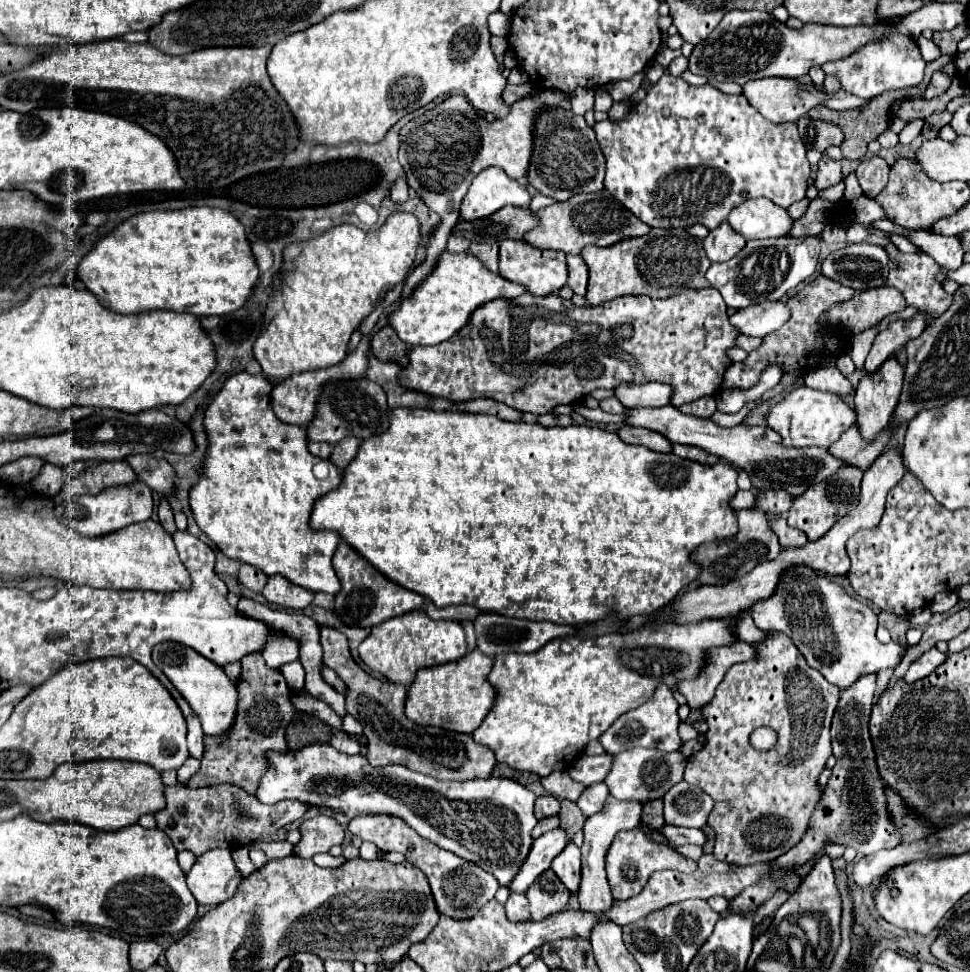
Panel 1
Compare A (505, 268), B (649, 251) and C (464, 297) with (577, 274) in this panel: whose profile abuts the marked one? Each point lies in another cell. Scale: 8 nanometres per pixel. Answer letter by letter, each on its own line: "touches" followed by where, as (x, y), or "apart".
A: touches (567, 268)
B: touches (587, 272)
C: apart

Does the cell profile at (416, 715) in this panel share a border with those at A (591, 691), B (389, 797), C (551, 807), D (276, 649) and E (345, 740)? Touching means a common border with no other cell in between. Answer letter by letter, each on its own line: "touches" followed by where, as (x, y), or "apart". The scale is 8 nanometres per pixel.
A: touches (496, 696)
B: apart
C: apart
D: apart
E: apart

